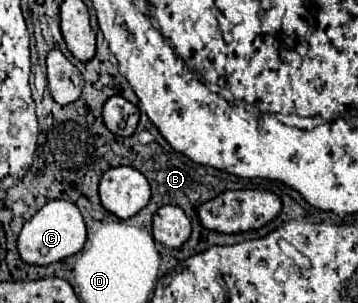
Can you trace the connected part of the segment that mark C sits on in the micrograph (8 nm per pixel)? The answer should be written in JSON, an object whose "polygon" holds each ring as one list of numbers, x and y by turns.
{"polygon":[[53,199,47,205,43,205,25,225,17,241,19,255,29,265,49,265,55,261,61,261,69,255,75,255,85,245,85,221,79,213,79,209,71,201]]}

